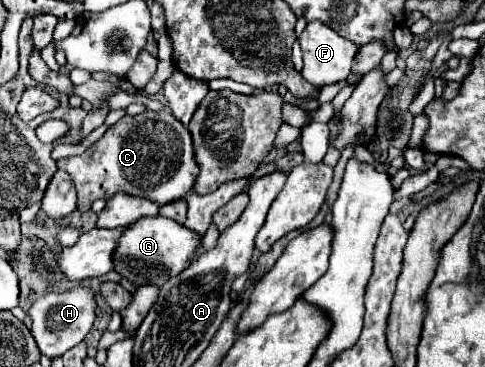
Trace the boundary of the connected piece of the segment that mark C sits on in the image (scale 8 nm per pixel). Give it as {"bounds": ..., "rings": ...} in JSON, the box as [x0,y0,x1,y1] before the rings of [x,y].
{"bounds":[57,109,199,213],"rings":[[[149,109],[133,117],[125,115],[85,153],[59,159],[57,167],[73,177],[79,197],[77,209],[81,213],[89,211],[93,201],[111,199],[119,191],[147,197],[159,205],[171,203],[191,193],[199,173],[189,129],[169,111],[155,113]]]}

